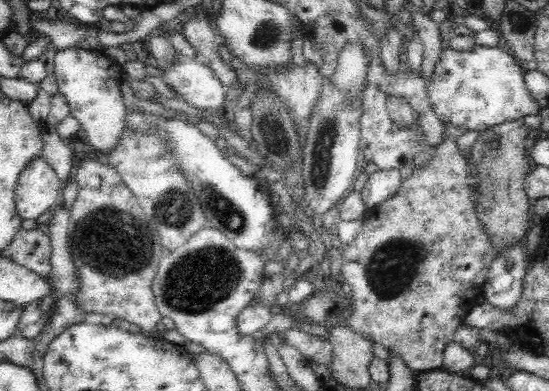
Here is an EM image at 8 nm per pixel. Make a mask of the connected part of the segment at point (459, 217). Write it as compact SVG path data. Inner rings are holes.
M442 122L442 127L444 134L431 161L414 169L395 196L367 208L360 234L350 246L342 249L342 277L351 286L353 298L352 312L346 316L347 324L364 339L397 352L408 368L418 372L442 367L442 352L454 341L457 328L473 305L481 301L487 273L496 256L490 235L476 215L468 164L457 145L466 130L456 128L451 122Z

